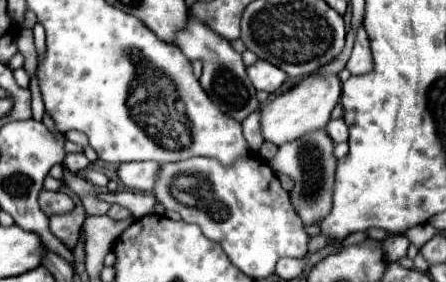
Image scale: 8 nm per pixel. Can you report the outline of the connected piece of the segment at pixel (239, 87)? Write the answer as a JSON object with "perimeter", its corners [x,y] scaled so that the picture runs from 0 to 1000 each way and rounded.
{"perimeter":[[[424,57],[424,85],[415,106],[397,121],[397,163],[410,177],[410,191],[424,213],[451,213],[455,220],[455,262],[451,262],[451,305],[469,333],[469,348],[509,404],[513,418],[527,418],[531,433],[545,433],[558,404],[567,404],[581,383],[576,319],[563,305],[549,227],[540,213],[540,191],[527,184],[513,149],[482,113],[473,113],[464,92],[455,92],[442,64]]]}

